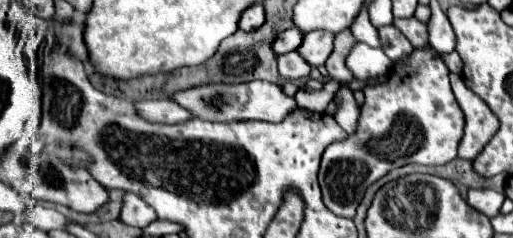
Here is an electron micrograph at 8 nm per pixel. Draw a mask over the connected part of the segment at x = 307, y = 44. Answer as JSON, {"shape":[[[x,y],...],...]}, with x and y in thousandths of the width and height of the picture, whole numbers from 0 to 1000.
{"shape":[[[634,126],[598,134],[591,151],[591,185],[583,193],[583,227],[606,277],[626,277],[626,269],[634,269],[637,235],[649,218],[649,160],[653,160],[653,143],[634,134]]]}

